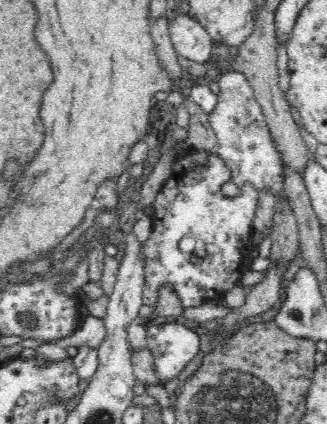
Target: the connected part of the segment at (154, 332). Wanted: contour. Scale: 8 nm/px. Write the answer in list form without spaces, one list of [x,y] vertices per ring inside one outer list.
[[[151,324],[147,328],[147,344],[155,356],[155,370],[161,384],[173,386],[185,366],[199,354],[201,334],[181,324]]]

